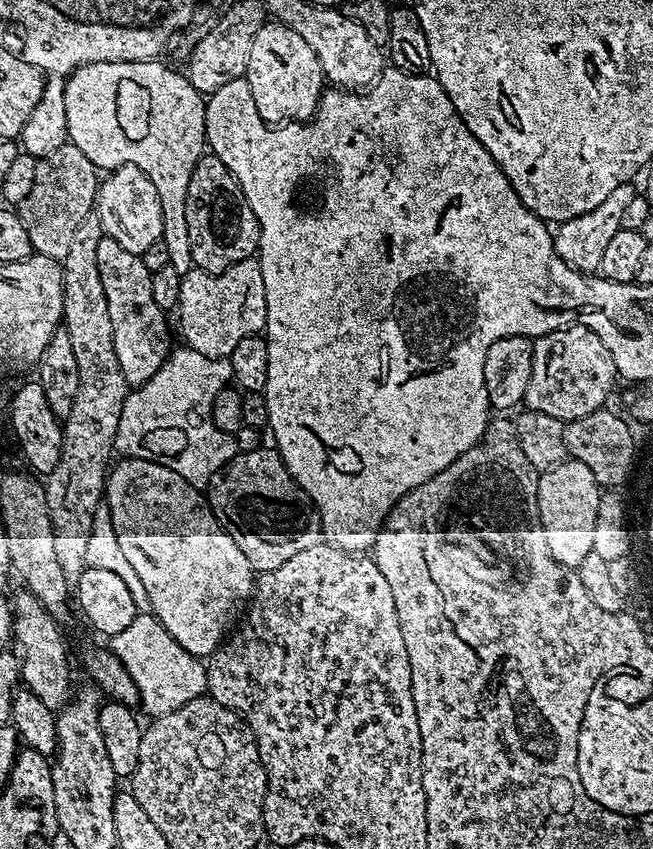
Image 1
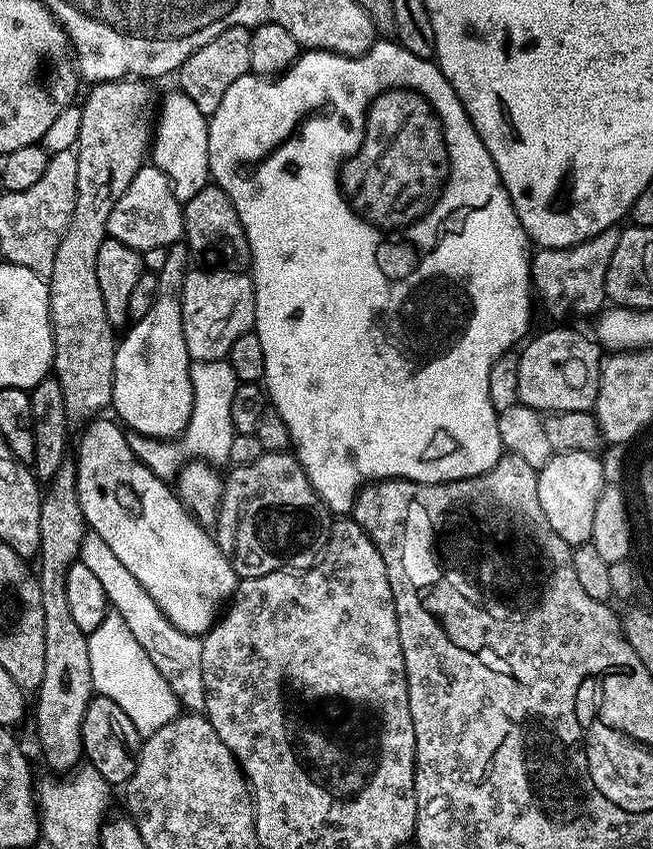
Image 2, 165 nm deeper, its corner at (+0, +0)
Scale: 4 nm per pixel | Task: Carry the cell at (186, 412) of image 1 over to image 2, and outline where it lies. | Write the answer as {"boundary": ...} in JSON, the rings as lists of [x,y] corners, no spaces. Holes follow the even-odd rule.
{"boundary":[[[192,360],[190,363],[190,386],[194,390],[194,406],[190,422],[179,438],[155,440],[137,432],[127,433],[130,450],[158,478],[169,482],[175,481],[180,469],[189,458],[206,460],[213,466],[228,464],[230,442],[233,438],[232,419],[230,418],[230,401],[238,381],[234,370],[223,360]]]}

